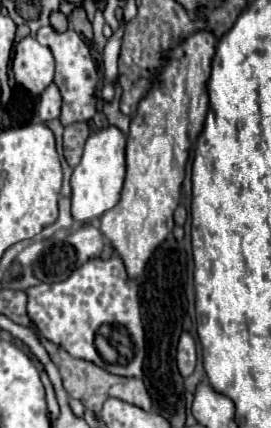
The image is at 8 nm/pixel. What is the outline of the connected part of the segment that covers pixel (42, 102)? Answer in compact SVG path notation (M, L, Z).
M55 84L47 86L39 96L38 115L43 122L55 120L61 114L61 92Z

